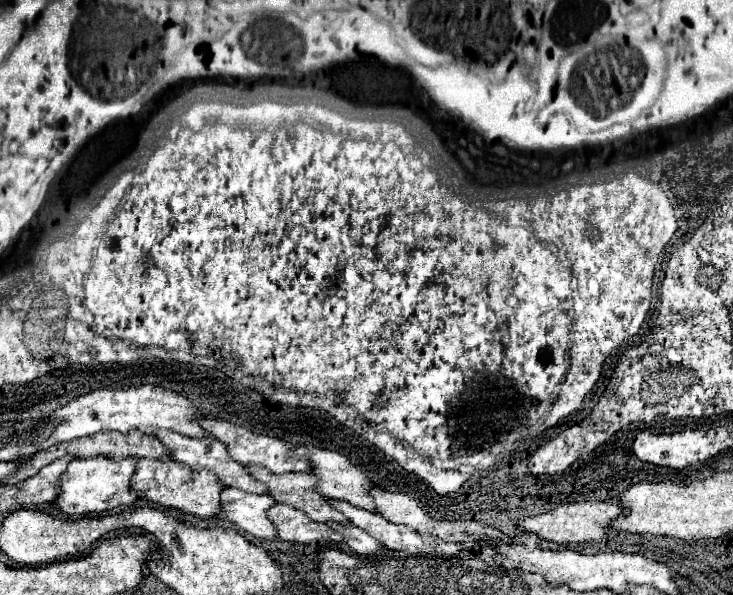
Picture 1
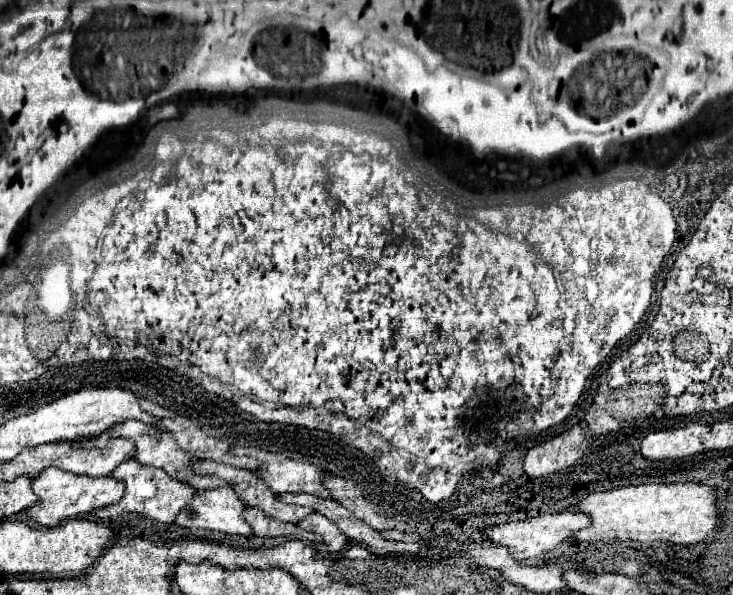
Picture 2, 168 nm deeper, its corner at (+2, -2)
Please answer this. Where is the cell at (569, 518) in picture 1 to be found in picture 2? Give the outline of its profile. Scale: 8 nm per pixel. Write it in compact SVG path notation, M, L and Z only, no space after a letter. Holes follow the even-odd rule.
M558 512L558 514L540 514L536 518L528 518L528 520L518 520L518 522L506 522L506 524L498 524L494 528L486 530L486 538L498 546L506 546L512 554L514 560L526 560L526 558L534 558L540 556L542 552L548 552L552 548L556 548L560 542L568 540L572 534L576 534L578 530L590 526L590 516L582 514L582 512Z

